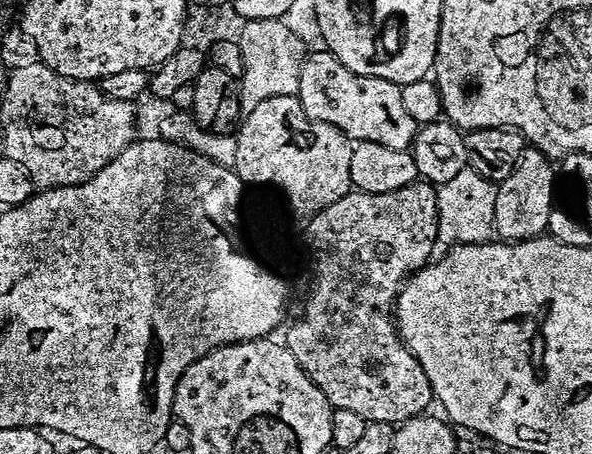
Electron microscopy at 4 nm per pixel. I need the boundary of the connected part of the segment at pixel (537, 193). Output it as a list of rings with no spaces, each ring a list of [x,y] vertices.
[[[531,146],[524,158],[501,181],[498,188],[497,227],[514,238],[541,232],[551,223],[556,202],[560,160],[549,149]]]

